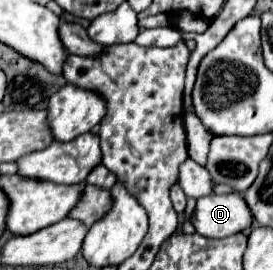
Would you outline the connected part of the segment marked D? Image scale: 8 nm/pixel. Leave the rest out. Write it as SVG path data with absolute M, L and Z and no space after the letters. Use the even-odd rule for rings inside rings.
M209 194L197 200L193 226L207 238L227 238L253 224L253 214L241 194Z

